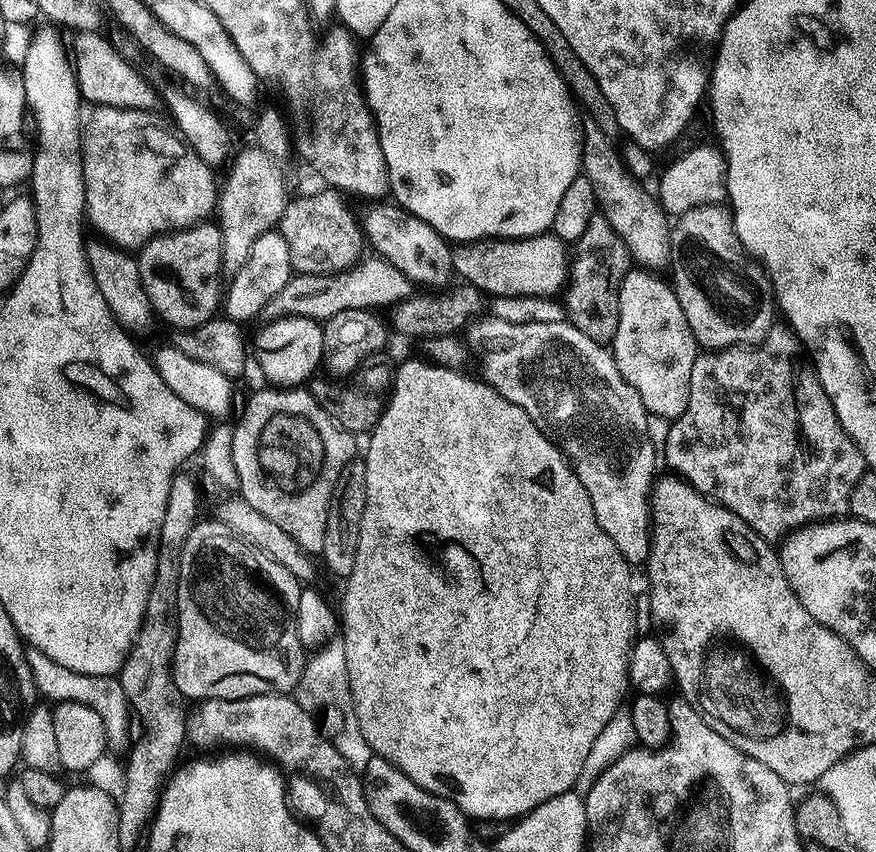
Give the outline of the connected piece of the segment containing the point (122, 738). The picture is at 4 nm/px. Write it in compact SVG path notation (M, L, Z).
M28 648L26 655L28 657L28 665L30 666L30 674L36 683L37 693L45 701L82 702L86 706L90 706L90 710L95 710L101 715L106 726L108 748L111 751L122 751L121 753L123 753L129 747L128 716L130 720L130 709L120 681L116 676L78 674L74 670L69 670L66 666L54 662L54 658L46 658L46 654L42 654L42 650L38 650L37 648Z

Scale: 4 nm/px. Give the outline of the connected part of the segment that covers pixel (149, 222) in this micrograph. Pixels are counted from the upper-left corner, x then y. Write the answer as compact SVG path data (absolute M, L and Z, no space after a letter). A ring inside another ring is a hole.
M99 106L91 109L92 117L87 117L82 128L82 159L84 162L84 207L86 209L87 221L97 228L107 241L125 250L139 250L153 240L156 236L162 236L166 232L179 232L182 228L190 228L193 224L207 221L208 216L213 215L218 204L218 182L212 177L213 169L185 142L183 136L177 134L167 123L156 117L152 112L136 112L132 108L102 108Z

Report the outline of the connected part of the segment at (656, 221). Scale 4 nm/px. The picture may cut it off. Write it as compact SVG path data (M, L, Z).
M584 116L580 128L584 132L580 166L590 186L594 186L599 211L626 242L629 255L641 269L667 269L674 256L668 213L661 208L659 199L649 189L641 187L629 174L621 153L615 148L617 145L610 138L606 138L606 134L602 134L602 126L596 125L594 118Z

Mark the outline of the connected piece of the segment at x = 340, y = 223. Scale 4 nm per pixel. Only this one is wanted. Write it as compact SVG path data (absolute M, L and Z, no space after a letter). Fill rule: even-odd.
M336 190L316 192L313 196L289 199L278 225L282 238L290 246L293 269L305 276L331 276L361 263L360 255L366 248L366 235L361 221L348 209L343 195Z

